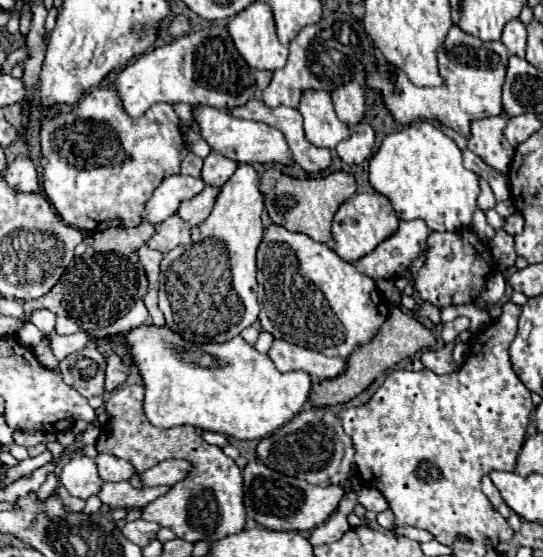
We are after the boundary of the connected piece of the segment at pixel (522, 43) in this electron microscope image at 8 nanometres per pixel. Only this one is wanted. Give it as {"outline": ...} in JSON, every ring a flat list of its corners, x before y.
{"outline":[[520,18,510,20,510,22,504,26,502,42,504,42,506,48,510,50,510,54,524,58,524,50,526,50,526,26,520,22]]}

